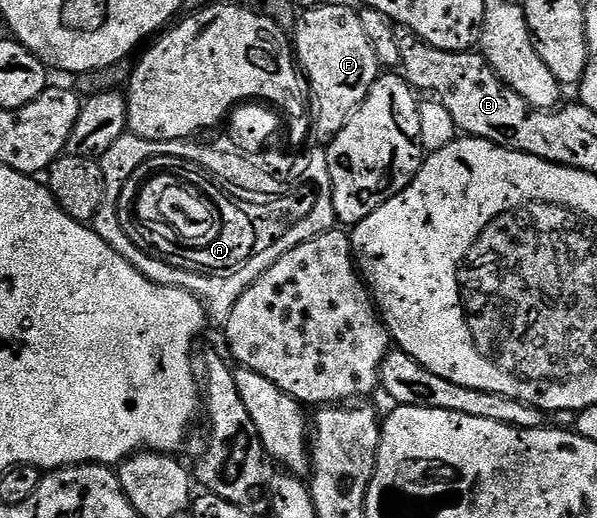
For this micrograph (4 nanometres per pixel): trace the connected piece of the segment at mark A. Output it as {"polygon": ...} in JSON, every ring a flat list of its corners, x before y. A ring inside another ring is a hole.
{"polygon":[[126,131,124,136,118,138,111,145,111,150,107,150,107,154,103,154,100,158,99,163,105,179,105,197,99,206,97,217,91,222,91,227,99,234,99,238,103,238,103,242,107,242,107,246,111,246,119,254,123,254,123,258,127,258,127,262,131,262,131,266,138,268,151,282,155,282,159,286,182,288,198,296,205,306,208,319,212,323,214,320,217,326,224,326,231,318,231,310,235,310,235,302,239,302,239,298,243,298,243,290,256,282,272,264,279,262,279,258,283,258,283,254,287,254,287,250,295,250,295,246,299,246,334,227,337,215,333,205,329,158,324,151,313,150,313,161,305,168,305,173,300,178,294,179,292,181,294,184,288,184,285,181,288,179,259,170,250,160,236,151,217,153,213,148,204,148,201,144,193,143,197,142,148,140,139,138,134,132],[156,156,183,158,186,162,196,162,197,168,199,168,199,186,189,186,181,196,181,198,185,198,183,228,187,234,181,234,177,238,177,245,179,246,179,260,183,260,183,270,179,270,179,266,171,266,159,258,151,258,151,254,139,250,139,246,135,246,135,242,131,242,131,238,123,230,117,217,119,198,127,178,131,178,131,174,135,174,135,170,139,170,139,166,143,166,143,162]]}

